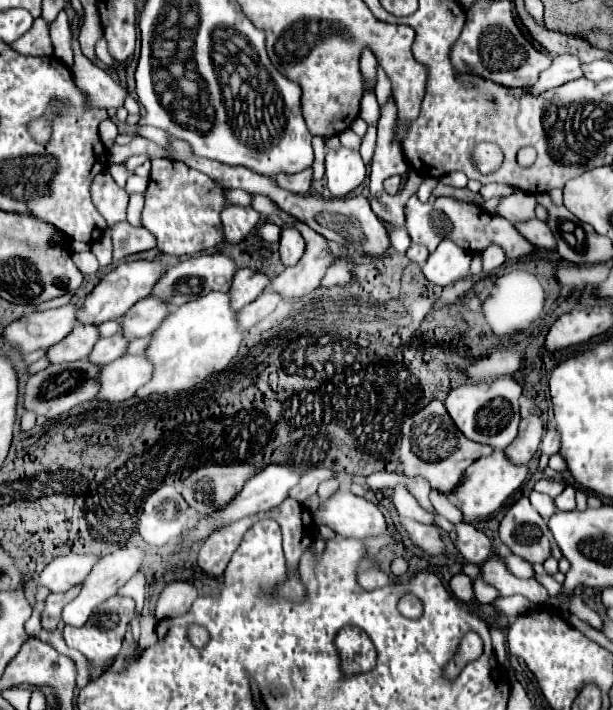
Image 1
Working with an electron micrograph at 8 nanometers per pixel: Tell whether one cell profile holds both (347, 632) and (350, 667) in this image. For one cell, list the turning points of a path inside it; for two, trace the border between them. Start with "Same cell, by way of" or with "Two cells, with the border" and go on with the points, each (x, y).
Same cell, by way of (348, 649)

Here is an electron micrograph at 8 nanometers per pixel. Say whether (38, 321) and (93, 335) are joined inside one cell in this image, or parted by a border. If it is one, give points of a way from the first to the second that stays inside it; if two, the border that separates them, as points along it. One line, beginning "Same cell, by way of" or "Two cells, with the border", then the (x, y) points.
Two cells, with the border (47, 350), (63, 340), (80, 323)

